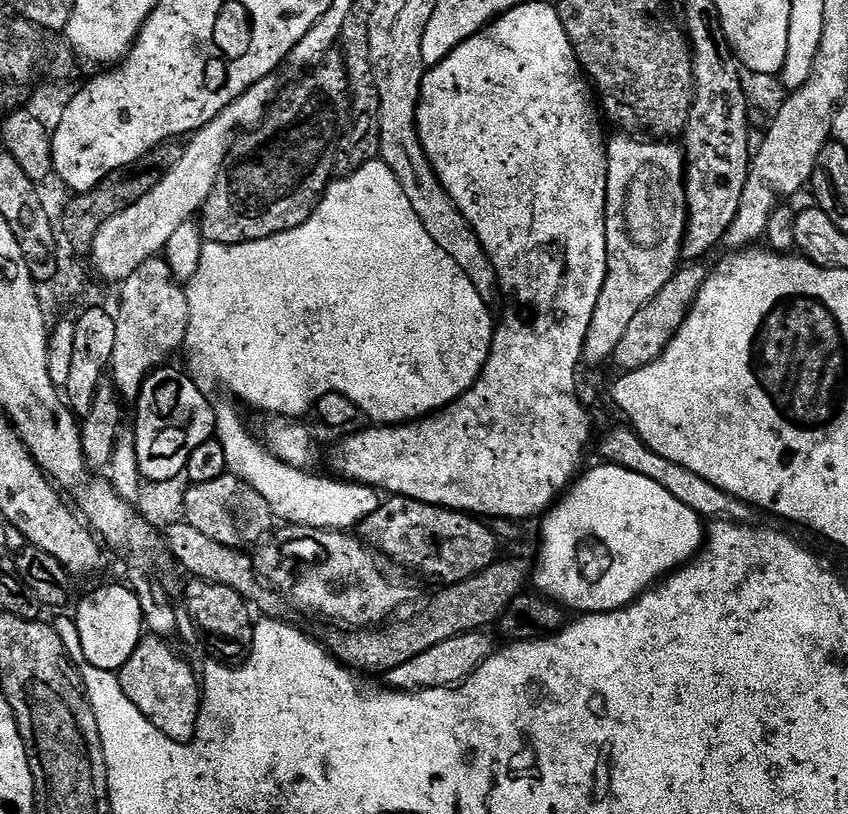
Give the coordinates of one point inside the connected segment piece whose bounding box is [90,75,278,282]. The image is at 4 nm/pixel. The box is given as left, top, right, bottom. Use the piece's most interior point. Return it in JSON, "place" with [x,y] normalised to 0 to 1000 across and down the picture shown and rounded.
{"place":[164,286]}

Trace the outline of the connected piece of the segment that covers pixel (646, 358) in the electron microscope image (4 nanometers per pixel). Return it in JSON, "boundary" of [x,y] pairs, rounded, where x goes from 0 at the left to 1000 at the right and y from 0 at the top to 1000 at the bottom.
{"boundary":[[[818,322],[803,328],[792,338],[790,346],[785,346],[785,351],[781,351],[781,356],[776,356],[776,361],[771,361],[771,366],[767,366],[767,371],[762,371],[757,381],[752,381],[752,387],[744,393],[733,420],[729,420],[729,430],[724,430],[721,441],[723,448],[728,447],[736,457],[746,457],[767,450],[783,434],[788,421],[800,410],[804,396],[809,396],[816,372],[835,344],[830,327],[829,323]]]}

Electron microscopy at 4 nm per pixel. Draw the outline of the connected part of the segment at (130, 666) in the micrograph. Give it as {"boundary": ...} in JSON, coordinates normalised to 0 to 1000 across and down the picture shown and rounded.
{"boundary":[[[171,780],[158,803],[153,803],[149,818],[142,821],[139,829],[149,857],[153,857],[153,862],[167,872],[172,883],[186,898],[196,902],[196,907],[219,914],[231,902],[238,840],[232,822],[230,826],[219,812],[212,811],[211,803],[198,796],[198,791],[197,785]]]}

